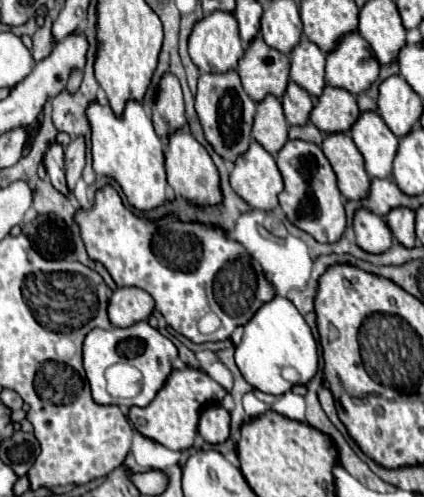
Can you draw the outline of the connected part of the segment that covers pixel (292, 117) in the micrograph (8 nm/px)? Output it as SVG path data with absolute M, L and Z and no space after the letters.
M289 81L285 95L281 99L281 105L283 105L285 117L291 125L303 125L303 123L307 123L307 117L311 113L313 97L303 87L299 87L295 81Z

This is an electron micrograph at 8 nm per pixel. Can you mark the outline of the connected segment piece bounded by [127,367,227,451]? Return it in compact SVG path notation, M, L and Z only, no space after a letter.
M193 367L173 369L165 385L155 395L155 399L147 407L131 407L127 417L141 435L165 445L167 449L183 451L193 447L199 413L211 403L221 403L225 393L227 391L217 381L213 381L207 373L199 369L193 369Z

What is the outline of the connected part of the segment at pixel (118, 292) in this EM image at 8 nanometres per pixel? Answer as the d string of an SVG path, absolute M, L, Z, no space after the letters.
M119 287L109 297L107 313L115 327L127 327L135 321L145 321L153 311L153 297L137 287Z

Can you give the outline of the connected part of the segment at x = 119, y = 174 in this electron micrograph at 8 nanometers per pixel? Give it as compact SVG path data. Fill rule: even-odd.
M129 99L121 117L113 113L109 103L91 101L85 109L87 121L91 125L91 155L93 169L99 175L113 177L129 203L139 211L149 211L165 203L165 161L163 161L163 141L157 137L153 123L143 107L143 103Z

